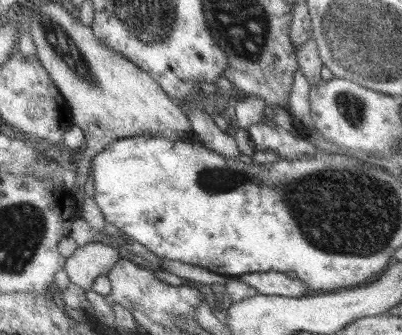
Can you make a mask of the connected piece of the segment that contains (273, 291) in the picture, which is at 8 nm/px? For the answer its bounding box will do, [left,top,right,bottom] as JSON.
[238,271,308,298]

